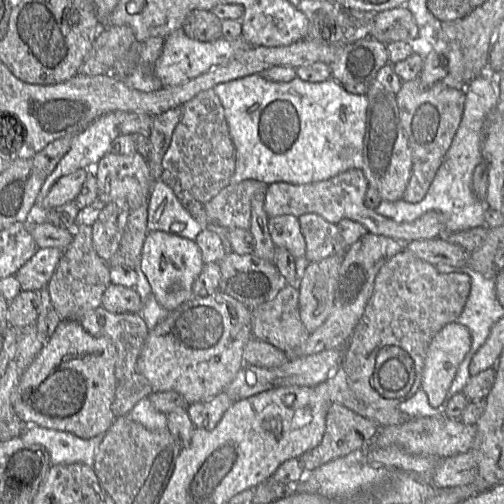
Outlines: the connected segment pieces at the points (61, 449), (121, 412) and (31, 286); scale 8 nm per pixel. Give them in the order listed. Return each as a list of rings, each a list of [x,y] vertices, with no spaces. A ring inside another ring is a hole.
[[[27,425],[20,437],[26,443],[45,447],[52,465],[82,463],[92,467],[96,449],[104,434],[82,439],[72,433]]]
[[[100,306],[83,316],[79,322],[89,334],[95,337],[107,337],[114,343],[117,360],[115,365],[116,390],[112,412],[115,419],[127,415],[138,401],[153,392],[150,382],[137,369],[137,361],[149,332],[142,315],[140,313],[115,314]]]
[[[57,247],[38,248],[36,253],[16,272],[21,289],[39,292],[47,287],[63,250]]]

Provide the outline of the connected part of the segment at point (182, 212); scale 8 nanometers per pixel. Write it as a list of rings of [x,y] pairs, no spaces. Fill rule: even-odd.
[[[157,180],[149,195],[147,230],[163,231],[194,241],[203,226],[185,210],[172,189]]]

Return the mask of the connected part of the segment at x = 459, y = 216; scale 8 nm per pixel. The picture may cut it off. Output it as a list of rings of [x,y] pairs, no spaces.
[[[481,74],[465,88],[466,98],[459,127],[454,135],[451,146],[438,168],[434,179],[425,195],[417,203],[404,200],[382,200],[376,209],[378,214],[397,223],[412,222],[428,211],[440,212],[445,218],[445,234],[485,226],[485,210],[489,207],[480,201],[473,192],[472,179],[476,166],[482,158],[482,134],[488,114],[497,109],[499,102],[499,85],[496,76]]]

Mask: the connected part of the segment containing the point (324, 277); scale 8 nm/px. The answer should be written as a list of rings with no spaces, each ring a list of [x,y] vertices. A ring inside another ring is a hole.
[[[331,256],[310,262],[298,282],[300,318],[310,334],[321,327],[331,314],[343,258]]]

